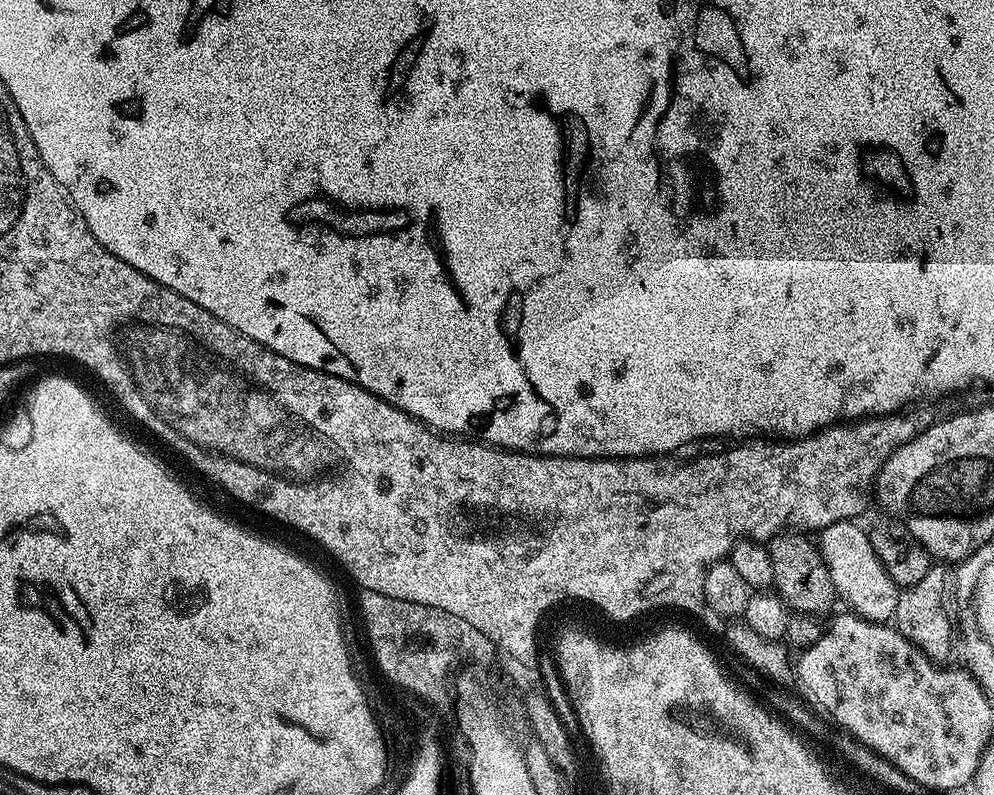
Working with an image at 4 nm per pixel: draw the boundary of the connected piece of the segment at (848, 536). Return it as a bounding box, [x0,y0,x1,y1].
[818,520,901,622]

